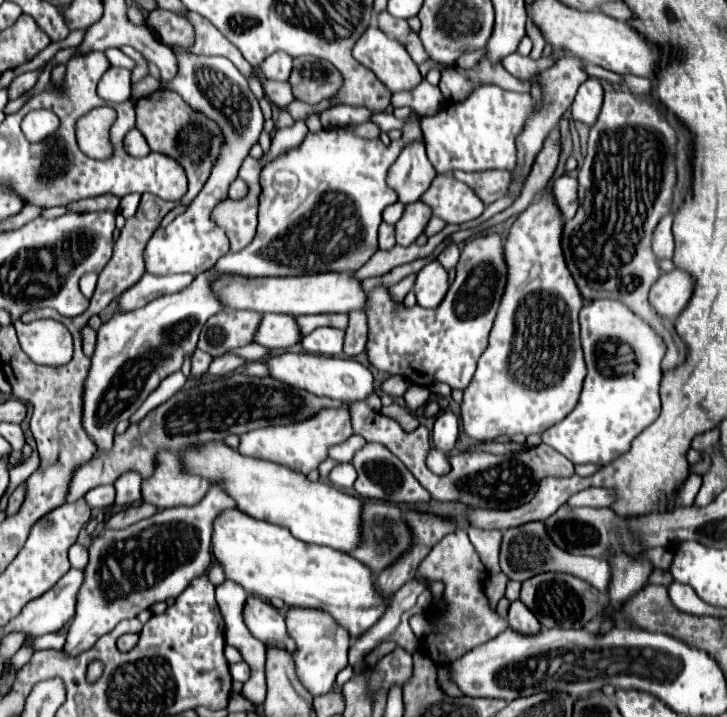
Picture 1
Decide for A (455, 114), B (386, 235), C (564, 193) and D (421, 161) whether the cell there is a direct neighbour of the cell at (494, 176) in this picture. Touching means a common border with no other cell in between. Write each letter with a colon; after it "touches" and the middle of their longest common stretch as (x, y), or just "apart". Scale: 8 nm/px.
A: touches (482, 170)
B: apart
C: apart
D: apart

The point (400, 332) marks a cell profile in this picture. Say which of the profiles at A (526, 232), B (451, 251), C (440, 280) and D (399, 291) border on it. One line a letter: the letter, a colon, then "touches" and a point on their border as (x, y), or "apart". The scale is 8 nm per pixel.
A: touches (495, 315)
B: touches (459, 256)
C: touches (437, 305)
D: touches (391, 299)

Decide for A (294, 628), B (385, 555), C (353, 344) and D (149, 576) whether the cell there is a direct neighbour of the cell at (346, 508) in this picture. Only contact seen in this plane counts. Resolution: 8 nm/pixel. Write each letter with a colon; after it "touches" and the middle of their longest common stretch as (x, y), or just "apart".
A: apart
B: touches (361, 526)
C: apart
D: touches (227, 493)

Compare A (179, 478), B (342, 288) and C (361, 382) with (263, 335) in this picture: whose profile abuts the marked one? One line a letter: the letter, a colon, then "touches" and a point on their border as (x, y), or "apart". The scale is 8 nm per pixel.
A: apart
B: touches (280, 313)
C: touches (283, 351)

